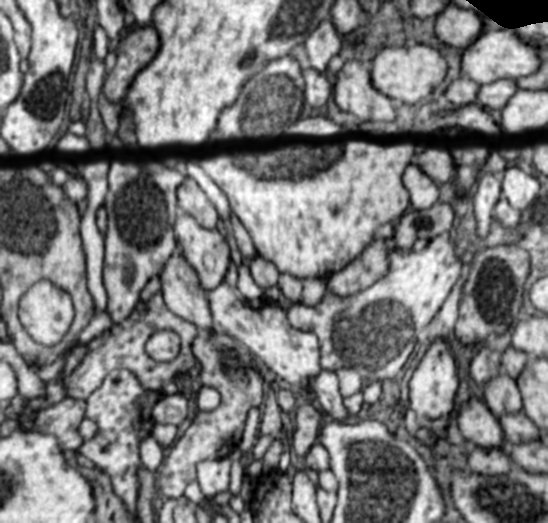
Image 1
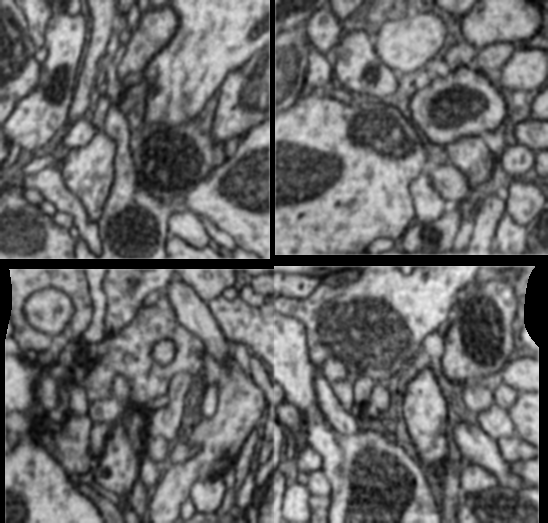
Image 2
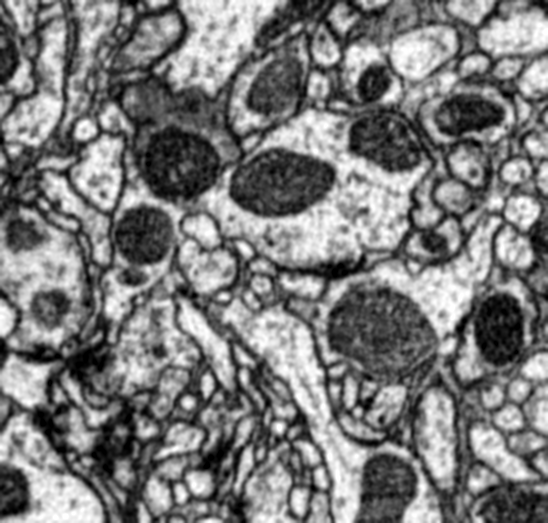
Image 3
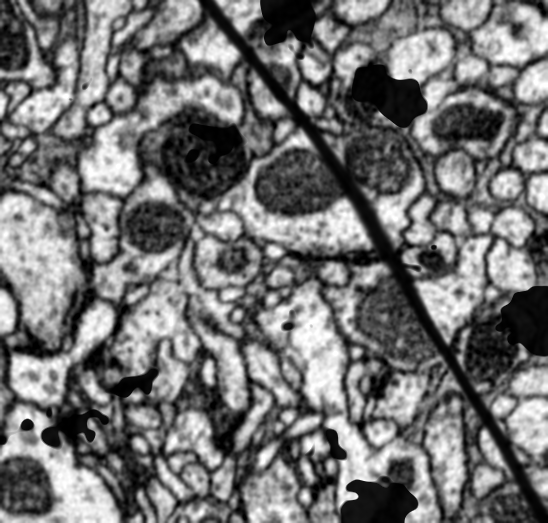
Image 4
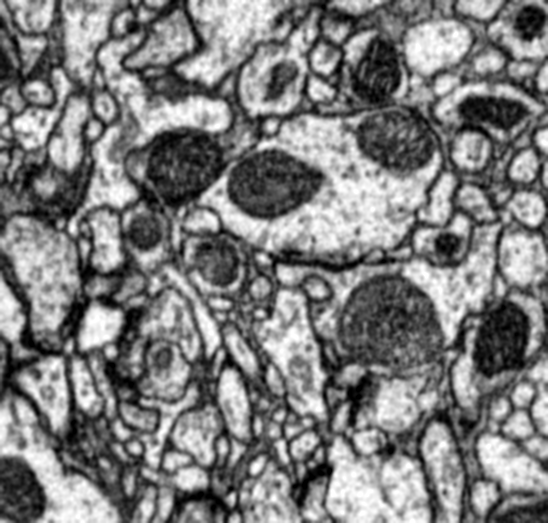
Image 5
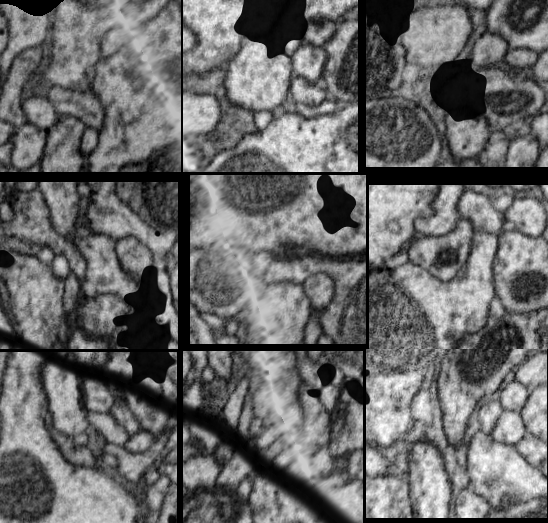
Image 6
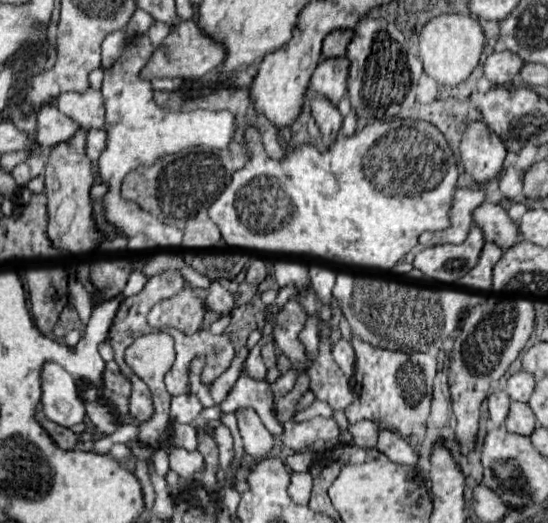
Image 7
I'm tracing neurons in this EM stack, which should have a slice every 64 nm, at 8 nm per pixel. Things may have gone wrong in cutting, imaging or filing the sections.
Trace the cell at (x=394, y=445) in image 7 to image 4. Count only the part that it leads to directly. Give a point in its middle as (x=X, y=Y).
(x=379, y=434)

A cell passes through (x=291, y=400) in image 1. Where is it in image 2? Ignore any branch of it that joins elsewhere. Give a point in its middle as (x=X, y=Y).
(x=275, y=393)

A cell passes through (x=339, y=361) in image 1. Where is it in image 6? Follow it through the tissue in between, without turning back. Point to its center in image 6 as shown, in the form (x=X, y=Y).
(x=400, y=328)

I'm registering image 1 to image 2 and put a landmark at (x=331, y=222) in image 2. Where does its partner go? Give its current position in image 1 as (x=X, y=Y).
(x=328, y=211)

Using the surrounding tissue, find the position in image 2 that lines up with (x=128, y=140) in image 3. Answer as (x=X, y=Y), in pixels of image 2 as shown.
(x=123, y=141)

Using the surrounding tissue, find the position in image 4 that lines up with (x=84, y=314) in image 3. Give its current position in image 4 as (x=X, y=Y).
(x=80, y=308)

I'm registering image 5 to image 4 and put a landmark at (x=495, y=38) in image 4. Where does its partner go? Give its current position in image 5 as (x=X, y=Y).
(x=506, y=33)

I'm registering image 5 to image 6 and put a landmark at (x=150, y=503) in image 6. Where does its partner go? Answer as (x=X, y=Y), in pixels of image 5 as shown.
(x=145, y=507)

